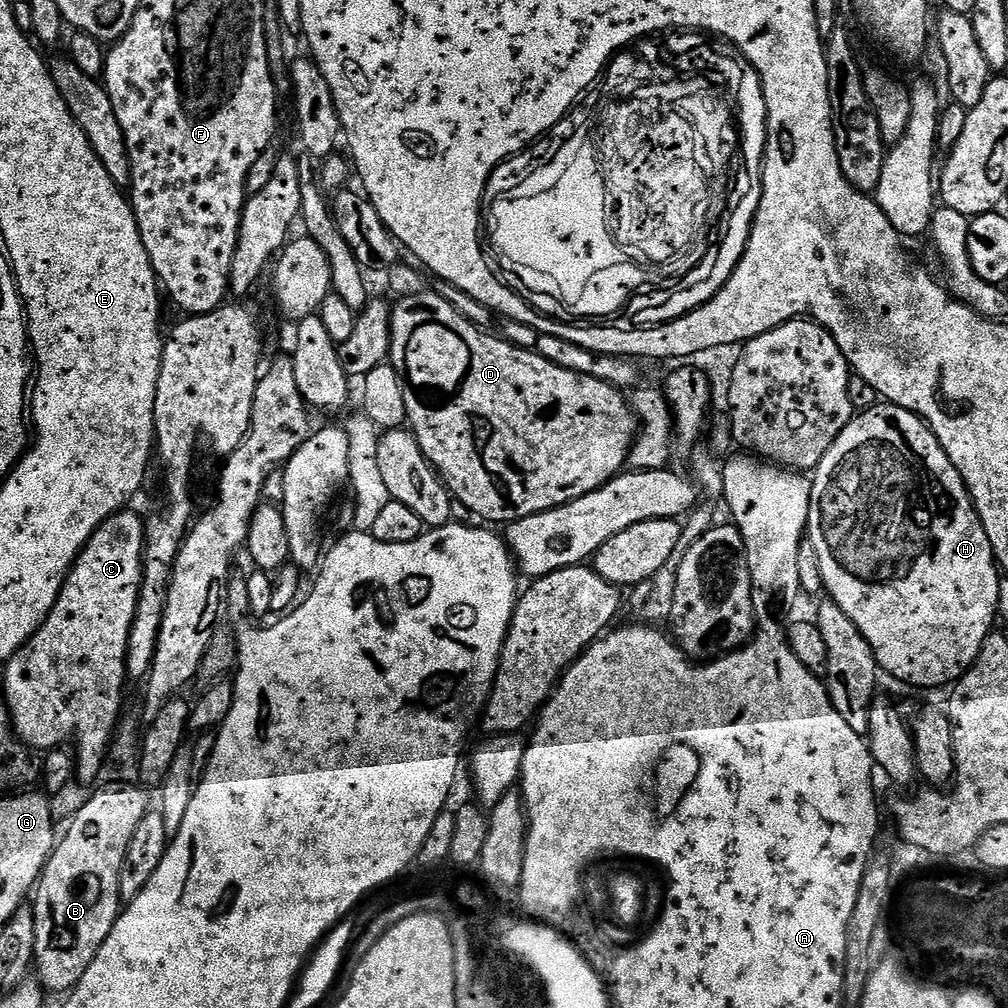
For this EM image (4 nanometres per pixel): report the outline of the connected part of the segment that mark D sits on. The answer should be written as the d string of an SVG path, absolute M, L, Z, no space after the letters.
M422 292L414 296L406 296L391 307L390 347L388 362L394 372L402 377L405 389L416 386L421 390L421 396L412 400L408 390L402 392L402 404L405 406L405 423L416 438L416 444L425 460L438 473L444 481L449 493L454 497L455 503L469 508L476 516L484 520L493 520L496 524L507 526L515 524L517 520L557 508L563 504L574 502L594 490L598 490L606 482L620 475L628 461L628 454L632 447L634 435L638 430L638 422L634 417L633 409L623 400L621 393L611 384L602 382L593 376L583 376L580 372L571 372L546 358L542 358L535 350L521 348L519 344L512 344L499 335L487 336L479 332L480 328L464 315L453 308L451 303L435 292Z

